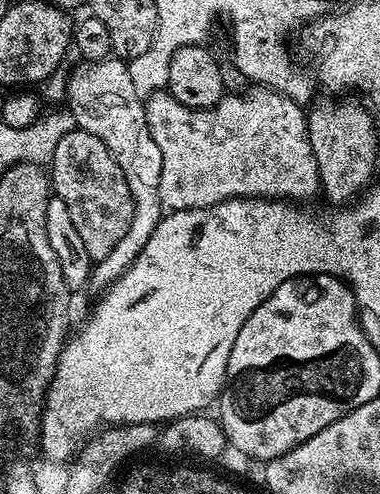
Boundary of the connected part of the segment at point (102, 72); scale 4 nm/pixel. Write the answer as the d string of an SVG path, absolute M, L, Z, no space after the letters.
M111 56L105 60L79 61L71 69L68 82L68 110L76 120L77 127L94 134L110 150L110 156L126 174L127 185L134 202L134 218L130 218L130 230L117 242L106 258L95 261L92 266L91 287L103 290L110 287L142 254L142 246L150 242L150 234L158 226L162 215L160 184L162 176L162 150L155 142L145 122L145 101L131 81L127 63Z

